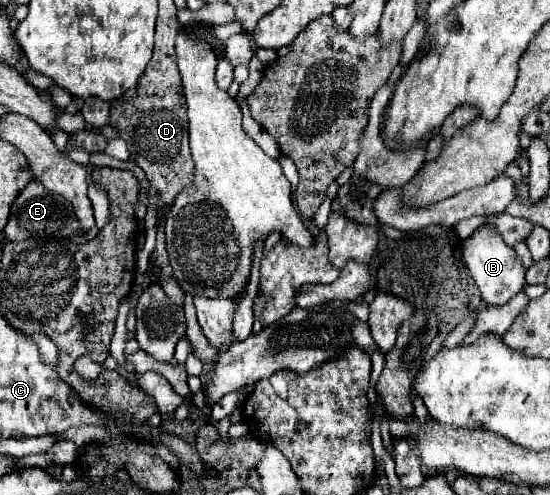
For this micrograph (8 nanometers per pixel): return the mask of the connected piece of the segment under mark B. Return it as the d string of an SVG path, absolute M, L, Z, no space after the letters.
M481 225L469 239L463 241L463 261L475 279L481 297L489 305L505 305L525 285L525 267L517 257L515 249L509 247L491 225Z

